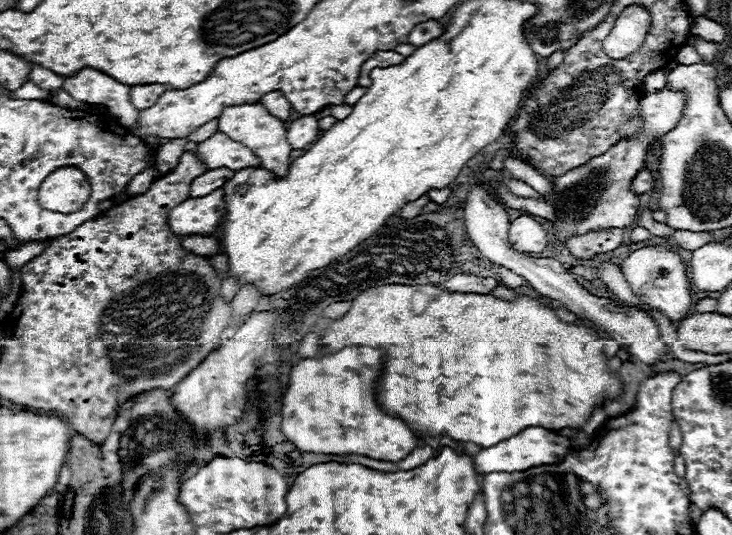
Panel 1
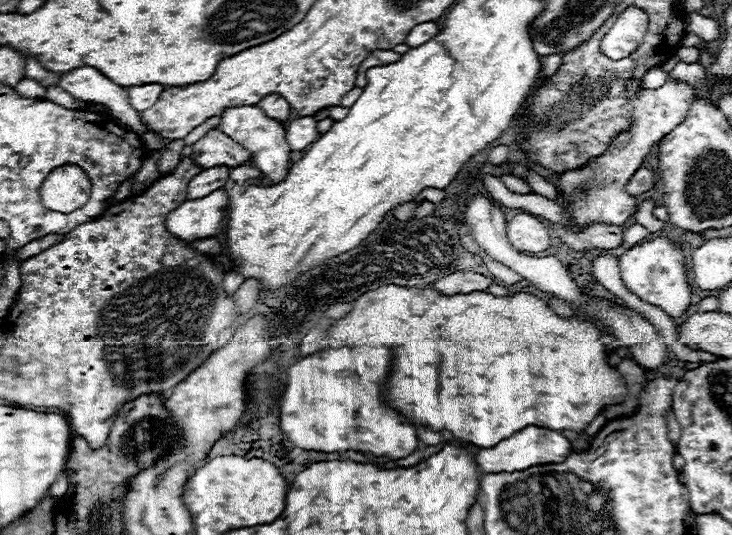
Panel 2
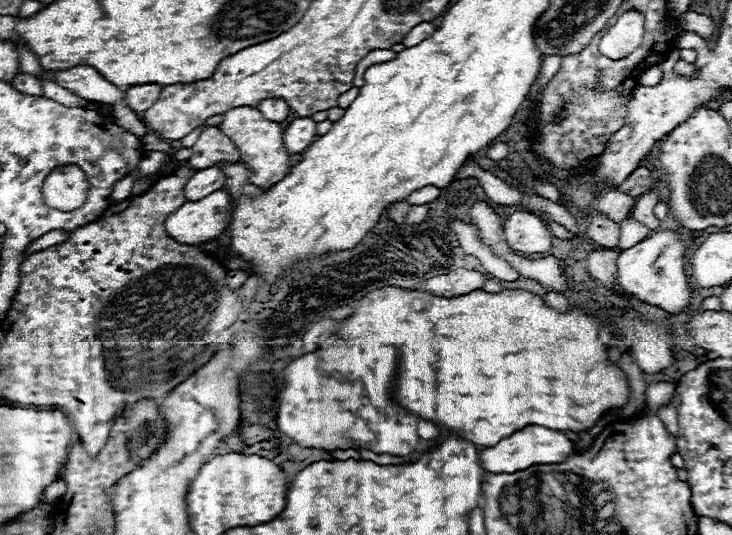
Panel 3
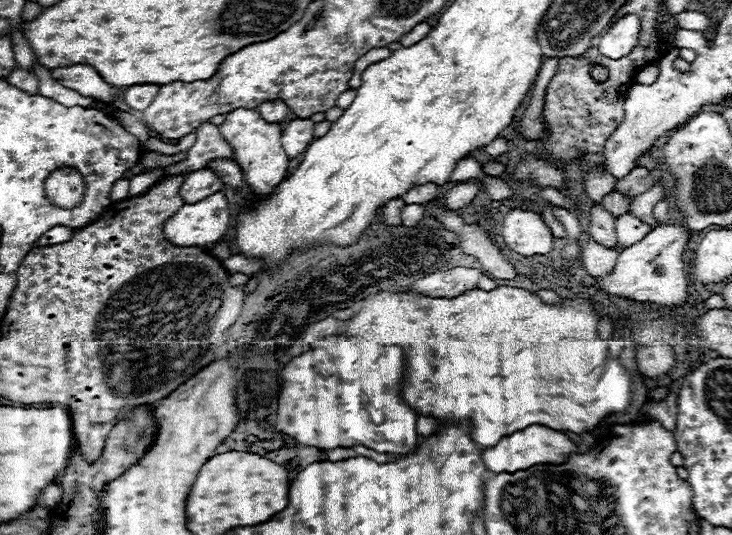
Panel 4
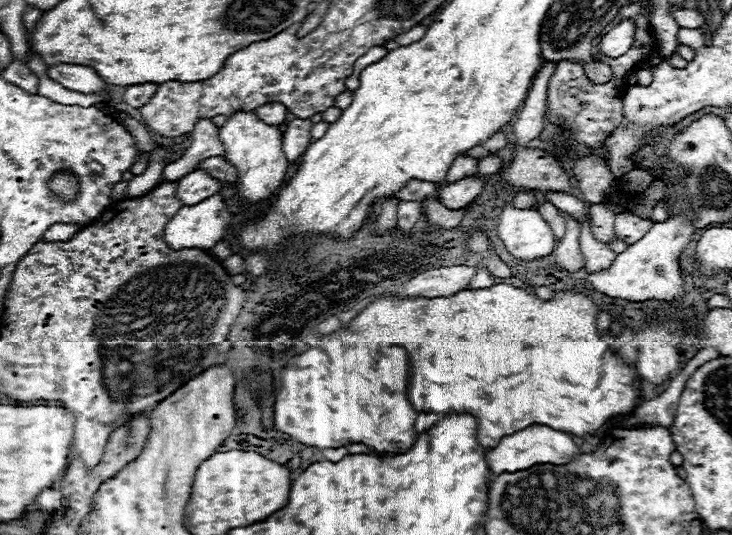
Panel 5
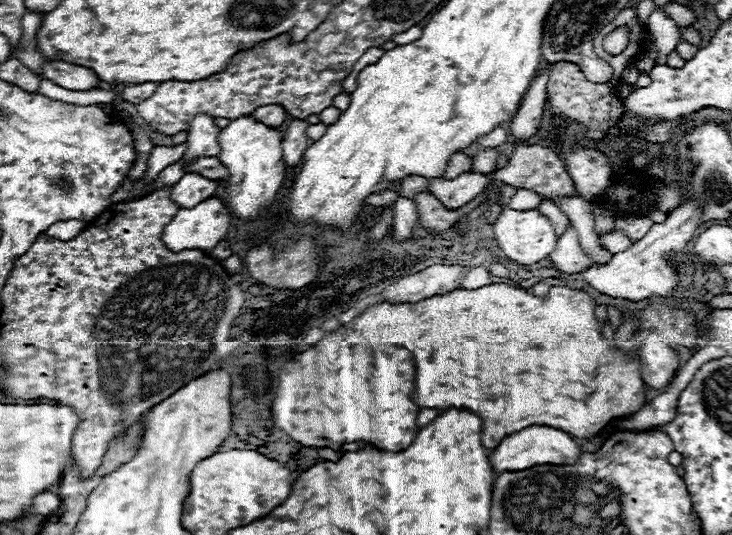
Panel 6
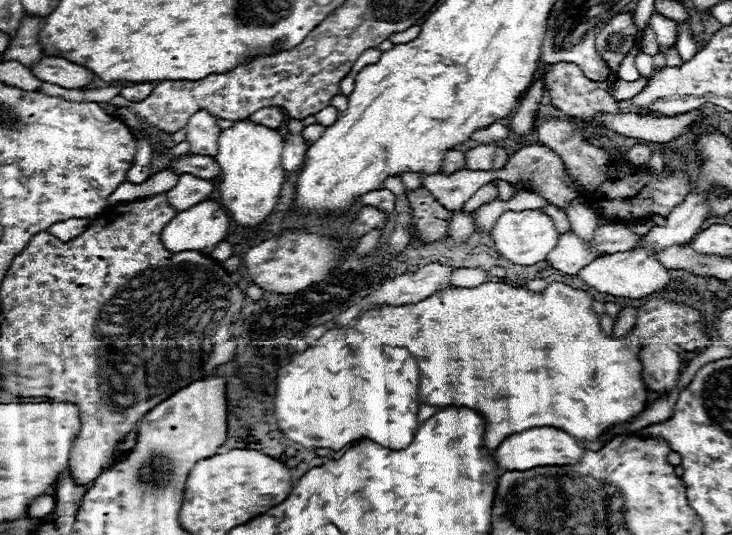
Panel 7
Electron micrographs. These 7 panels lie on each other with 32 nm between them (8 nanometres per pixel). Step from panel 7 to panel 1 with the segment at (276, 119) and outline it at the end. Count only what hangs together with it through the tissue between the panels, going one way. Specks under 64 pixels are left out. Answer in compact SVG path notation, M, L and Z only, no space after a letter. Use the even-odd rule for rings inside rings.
M268 92L268 94L262 96L260 102L262 102L262 104L270 110L270 114L274 114L276 118L280 118L280 120L284 120L284 122L290 118L292 104L288 102L288 98L286 98L282 92Z

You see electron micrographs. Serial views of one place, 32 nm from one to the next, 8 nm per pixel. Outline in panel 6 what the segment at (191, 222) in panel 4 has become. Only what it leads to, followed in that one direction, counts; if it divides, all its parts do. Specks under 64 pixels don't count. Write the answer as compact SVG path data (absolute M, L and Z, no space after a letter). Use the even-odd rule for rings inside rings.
M212 196L212 198L206 198L204 202L196 204L194 208L180 208L178 214L164 228L162 240L174 252L178 252L178 250L202 250L202 252L210 252L220 240L224 240L224 236L228 232L228 224L230 224L230 214L228 214L226 206L222 204L220 198Z

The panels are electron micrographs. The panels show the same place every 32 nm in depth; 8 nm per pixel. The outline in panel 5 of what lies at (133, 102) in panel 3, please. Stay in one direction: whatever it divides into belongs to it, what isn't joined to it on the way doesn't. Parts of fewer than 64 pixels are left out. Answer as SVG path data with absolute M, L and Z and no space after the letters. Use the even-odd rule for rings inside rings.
M134 84L128 86L124 92L124 102L130 104L132 108L142 108L144 104L150 102L150 98L156 94L158 84Z

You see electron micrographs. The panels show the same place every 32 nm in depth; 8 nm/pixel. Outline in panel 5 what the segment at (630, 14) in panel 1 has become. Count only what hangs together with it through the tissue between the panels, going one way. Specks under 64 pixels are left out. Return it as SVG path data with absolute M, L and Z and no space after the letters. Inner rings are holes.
M628 18L622 20L618 26L614 26L606 36L600 40L600 50L602 54L610 58L618 58L630 50L634 44L634 32L636 32L636 20Z

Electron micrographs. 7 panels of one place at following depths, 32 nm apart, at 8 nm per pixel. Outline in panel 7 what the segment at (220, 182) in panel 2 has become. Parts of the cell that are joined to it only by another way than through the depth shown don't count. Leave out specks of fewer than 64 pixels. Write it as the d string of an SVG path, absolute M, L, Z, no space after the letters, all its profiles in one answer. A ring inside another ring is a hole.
M182 174L176 186L168 190L166 196L170 198L170 206L174 206L176 210L186 210L206 200L212 192L214 192L214 184L210 180L192 174Z

